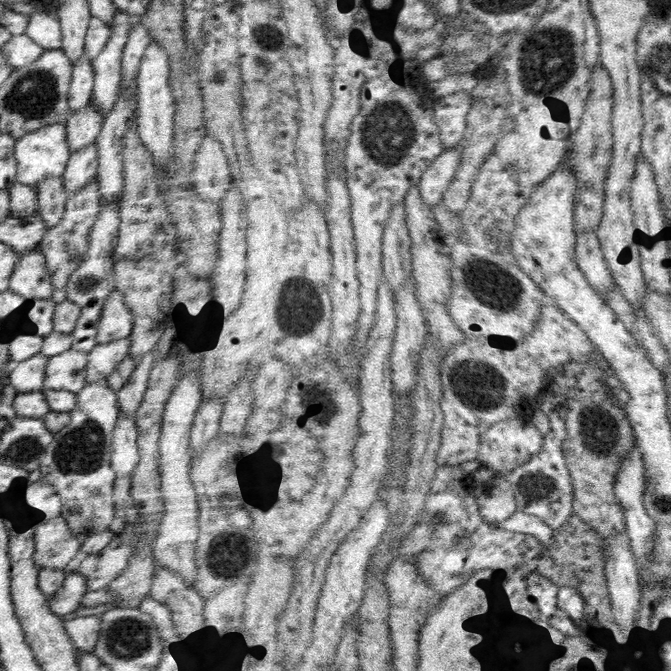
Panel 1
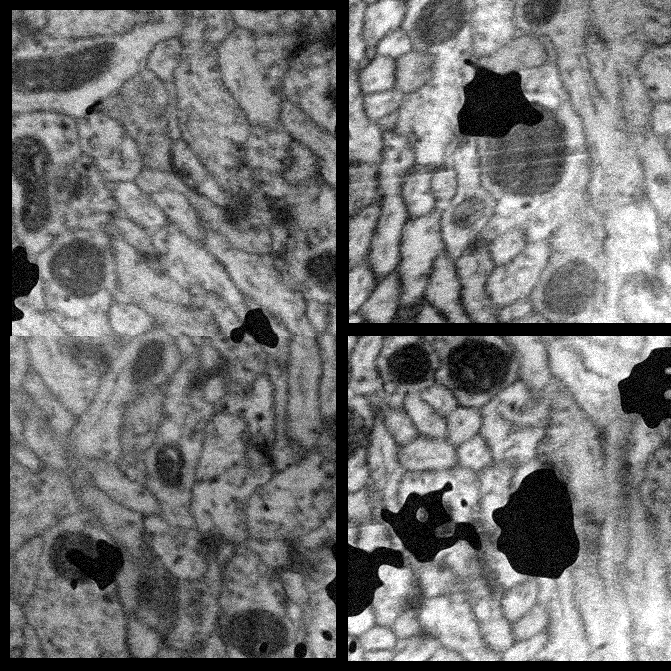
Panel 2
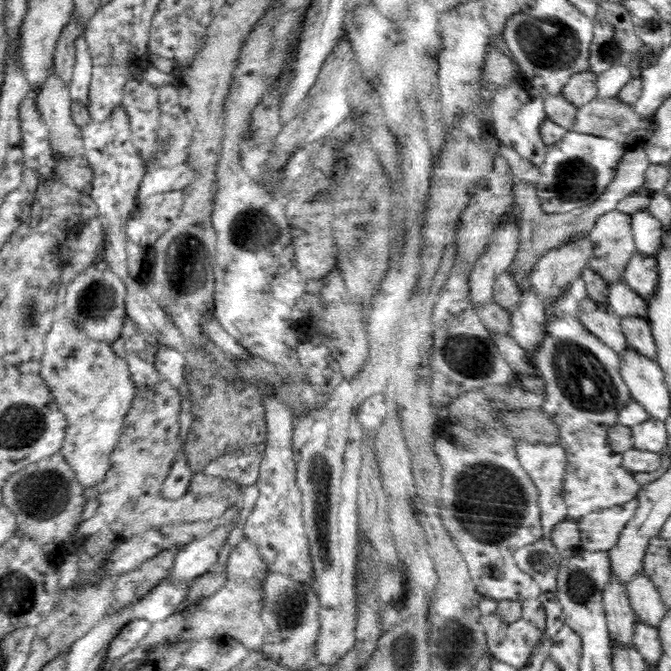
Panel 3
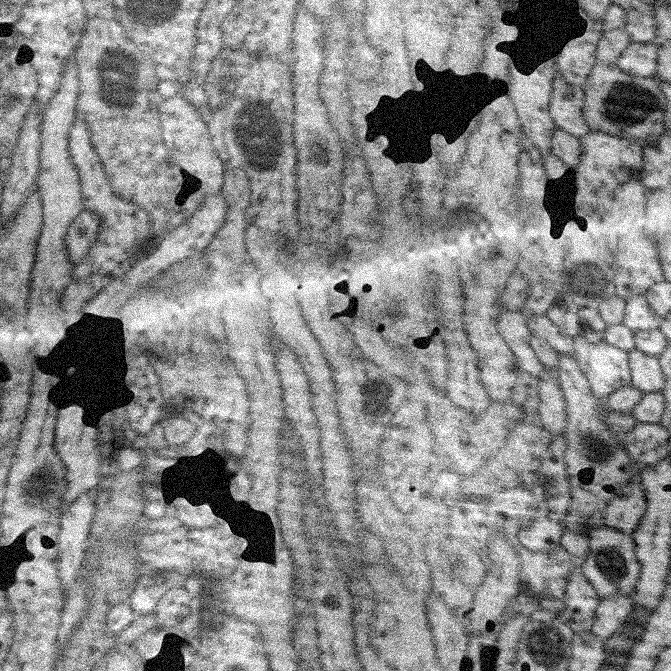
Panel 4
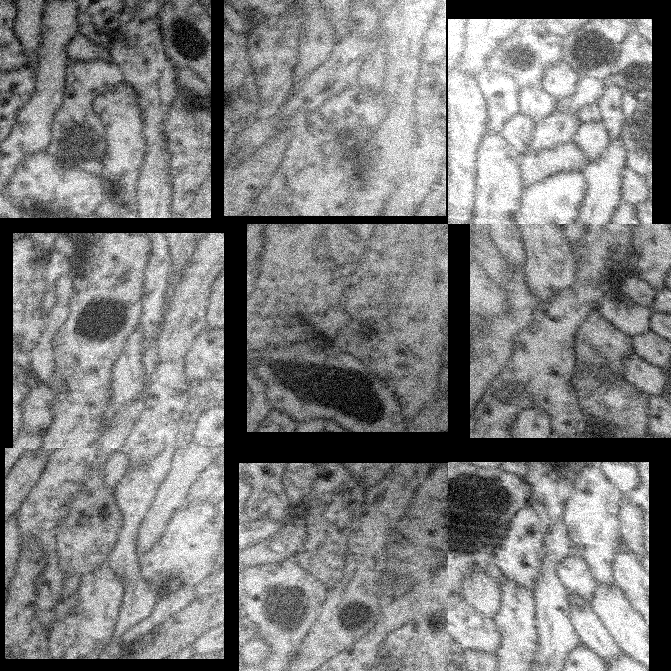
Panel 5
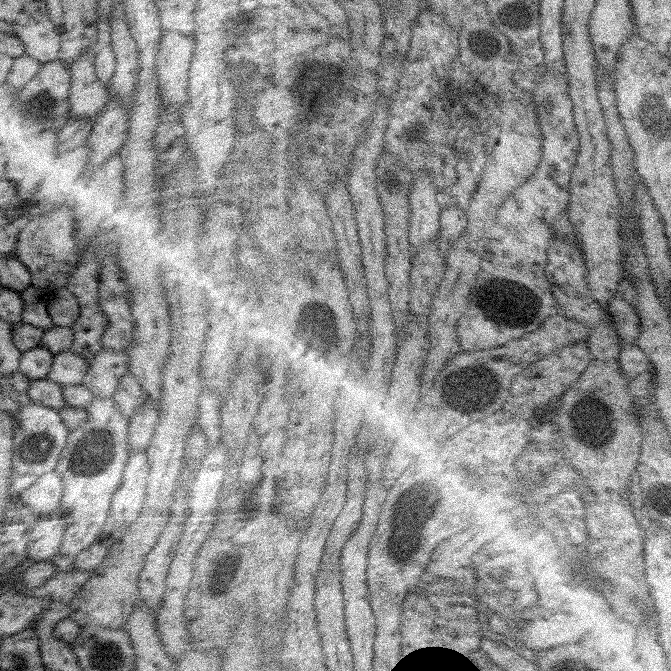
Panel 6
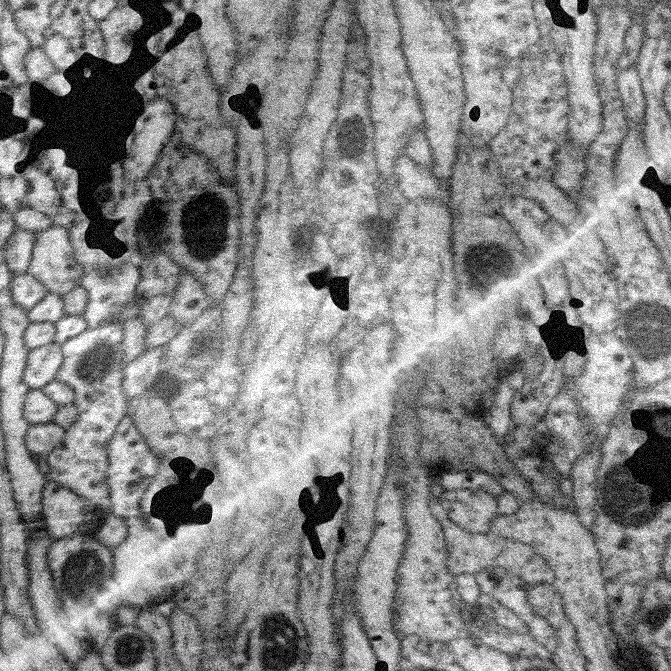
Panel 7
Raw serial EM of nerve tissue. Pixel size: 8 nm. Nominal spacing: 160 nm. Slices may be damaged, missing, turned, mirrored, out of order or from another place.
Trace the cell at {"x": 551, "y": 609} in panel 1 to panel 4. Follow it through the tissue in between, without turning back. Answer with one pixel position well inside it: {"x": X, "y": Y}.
{"x": 145, "y": 600}

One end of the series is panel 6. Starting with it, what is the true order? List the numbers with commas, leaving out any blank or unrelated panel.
6, 1, 4, 7, 3, 2, 5

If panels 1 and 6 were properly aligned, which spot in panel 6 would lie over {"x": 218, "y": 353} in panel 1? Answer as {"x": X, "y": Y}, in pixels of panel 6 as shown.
{"x": 231, "y": 364}

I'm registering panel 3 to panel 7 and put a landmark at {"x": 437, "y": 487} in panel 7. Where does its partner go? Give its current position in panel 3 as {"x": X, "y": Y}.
{"x": 243, "y": 470}

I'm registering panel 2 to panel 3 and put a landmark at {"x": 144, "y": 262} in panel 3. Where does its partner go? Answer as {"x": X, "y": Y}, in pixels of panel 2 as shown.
{"x": 202, "y": 597}

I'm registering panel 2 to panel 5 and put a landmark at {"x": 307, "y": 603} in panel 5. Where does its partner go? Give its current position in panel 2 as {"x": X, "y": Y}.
{"x": 54, "y": 262}

